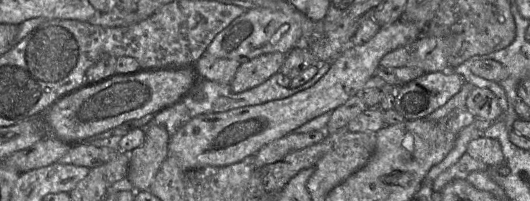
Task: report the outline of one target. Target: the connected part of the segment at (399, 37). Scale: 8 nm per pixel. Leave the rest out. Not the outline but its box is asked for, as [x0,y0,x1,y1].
[168,20,422,171]

